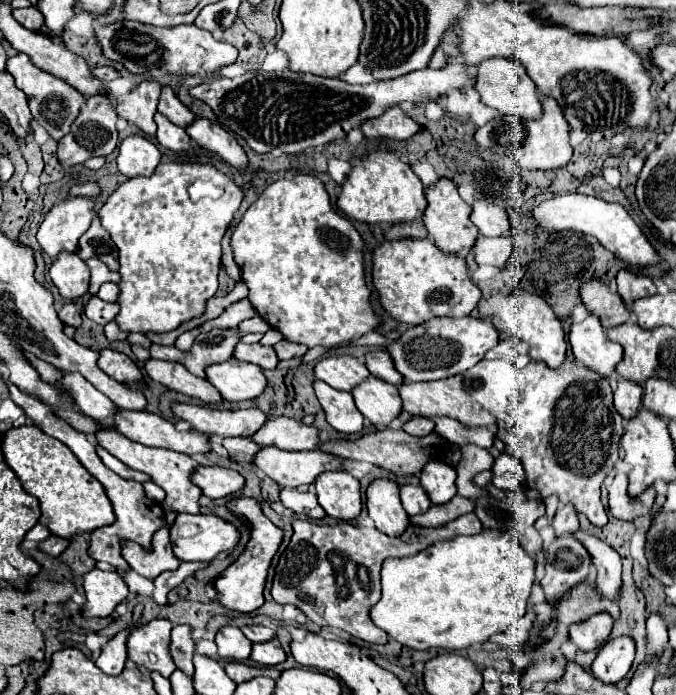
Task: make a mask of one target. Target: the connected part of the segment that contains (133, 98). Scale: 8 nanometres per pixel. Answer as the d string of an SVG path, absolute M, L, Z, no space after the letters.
M142 82L138 84L132 92L126 96L118 96L116 112L120 118L128 120L130 124L138 126L144 134L150 138L156 136L156 106L158 106L158 96L160 96L160 84L156 82Z

